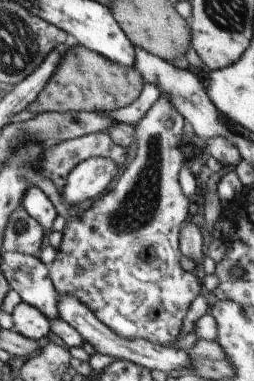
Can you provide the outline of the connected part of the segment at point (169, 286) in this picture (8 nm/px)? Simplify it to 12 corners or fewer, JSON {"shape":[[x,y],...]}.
{"shape":[[162,94],[47,266],[115,335],[173,342],[183,117]]}

